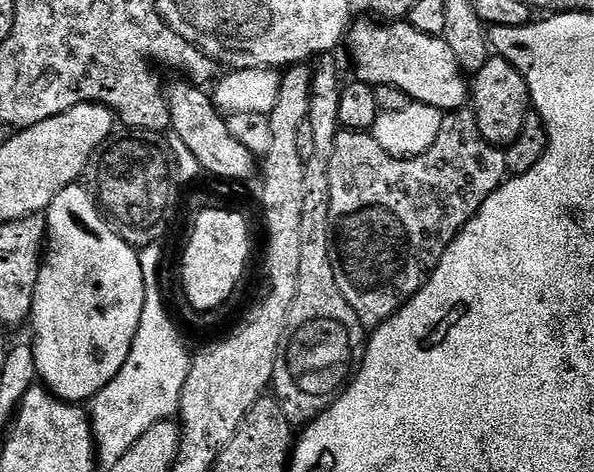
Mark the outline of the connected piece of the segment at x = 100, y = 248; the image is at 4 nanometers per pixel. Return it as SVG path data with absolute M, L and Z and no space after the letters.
M65 188L47 209L47 251L35 286L31 317L31 345L38 377L45 379L44 387L58 399L70 402L92 401L123 370L141 325L146 294L138 249L121 237L120 231L103 215L96 199L82 188Z

